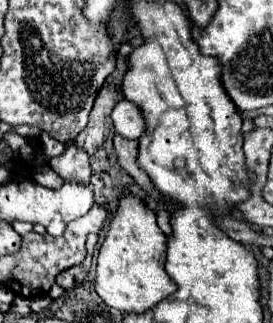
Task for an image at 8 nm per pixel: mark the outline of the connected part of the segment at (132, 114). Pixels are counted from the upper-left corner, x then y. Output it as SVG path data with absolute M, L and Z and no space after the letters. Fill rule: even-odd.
M120 100L116 104L116 108L112 110L112 120L114 120L116 132L126 138L138 140L146 132L146 122L144 122L142 110L128 100Z

